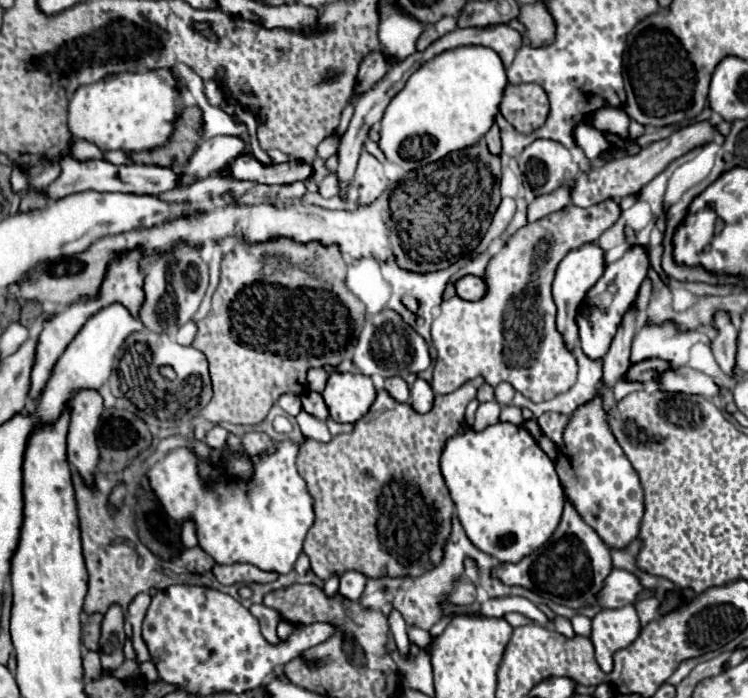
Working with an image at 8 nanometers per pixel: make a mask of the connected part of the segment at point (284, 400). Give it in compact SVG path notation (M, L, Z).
M282 395L278 399L278 405L292 417L296 417L300 411L302 411L302 403L300 403L300 397L298 395Z

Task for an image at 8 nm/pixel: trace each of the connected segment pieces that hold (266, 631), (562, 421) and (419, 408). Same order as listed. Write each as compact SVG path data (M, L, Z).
M252 605L252 607L250 607L250 613L260 621L260 627L262 627L260 631L262 631L262 635L266 637L266 641L278 643L280 639L278 639L278 635L276 635L276 625L278 625L278 621L280 621L280 615L276 615L274 609L264 607L264 605Z
M544 413L542 417L538 417L538 423L540 423L542 431L556 445L562 445L562 433L566 429L566 421L570 421L570 415L564 415L564 413Z
M416 379L410 387L410 405L416 413L428 413L434 403L434 391L428 381Z

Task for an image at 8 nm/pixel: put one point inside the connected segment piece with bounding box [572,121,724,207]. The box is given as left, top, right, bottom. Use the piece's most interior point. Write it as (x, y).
(625, 176)

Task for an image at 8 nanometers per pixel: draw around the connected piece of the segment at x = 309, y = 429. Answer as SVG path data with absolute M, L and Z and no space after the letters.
M302 411L302 413L296 417L296 421L298 421L298 425L302 427L304 437L308 437L308 439L316 439L316 441L320 441L320 443L328 443L328 441L332 439L332 435L330 435L326 423L318 421L316 417L308 415L306 411Z

